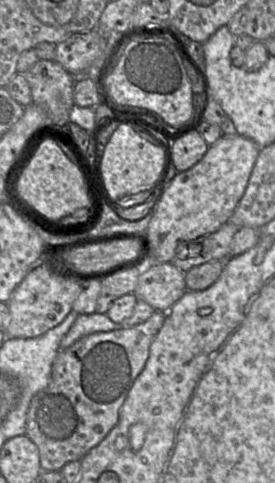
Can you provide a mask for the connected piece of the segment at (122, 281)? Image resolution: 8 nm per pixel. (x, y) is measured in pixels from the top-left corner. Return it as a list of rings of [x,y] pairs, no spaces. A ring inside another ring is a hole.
[[[128,269],[102,280],[96,313],[106,314],[116,299],[133,293],[137,286],[140,272],[141,269]]]

